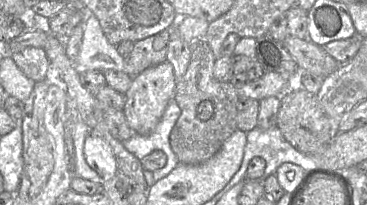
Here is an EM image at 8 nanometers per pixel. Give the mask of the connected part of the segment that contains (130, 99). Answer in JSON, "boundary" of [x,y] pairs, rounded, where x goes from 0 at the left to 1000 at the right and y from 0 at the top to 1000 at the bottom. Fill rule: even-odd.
{"boundary":[[[458,298],[414,322],[360,380],[357,420],[338,463],[335,546],[365,654],[403,663],[420,649],[458,507],[471,483],[480,390],[474,332]]]}

